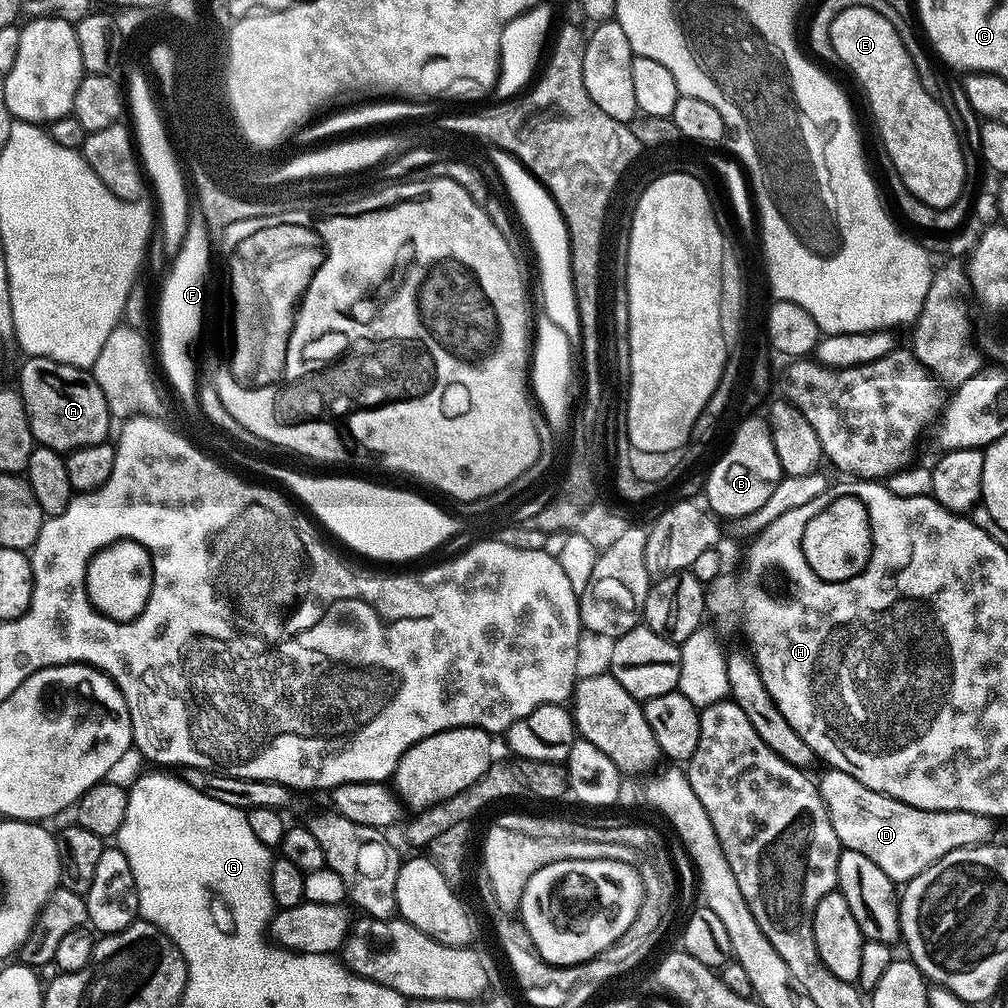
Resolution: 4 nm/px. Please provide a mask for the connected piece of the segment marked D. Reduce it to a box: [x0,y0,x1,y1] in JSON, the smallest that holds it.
[818,770,932,882]

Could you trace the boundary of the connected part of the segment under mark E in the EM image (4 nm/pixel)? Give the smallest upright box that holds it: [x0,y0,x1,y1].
[830,6,966,208]

